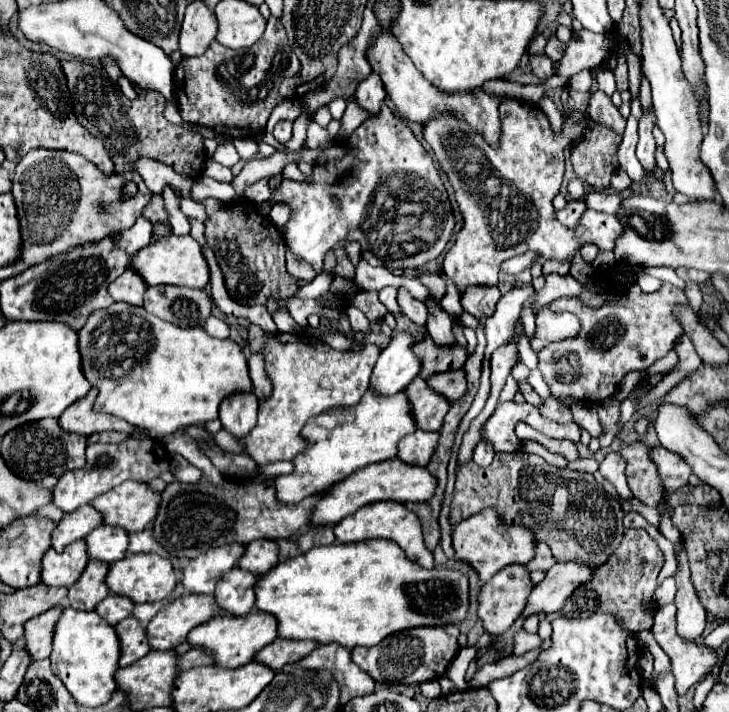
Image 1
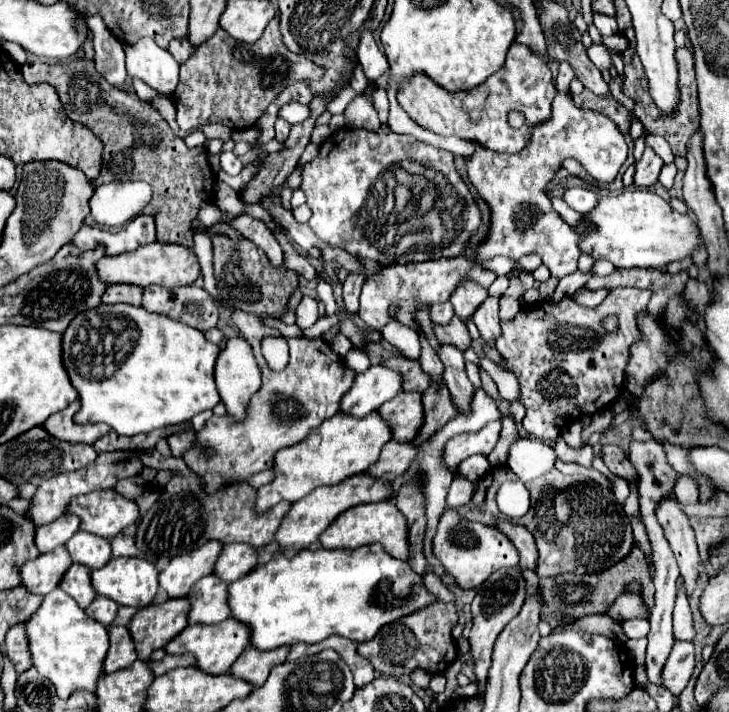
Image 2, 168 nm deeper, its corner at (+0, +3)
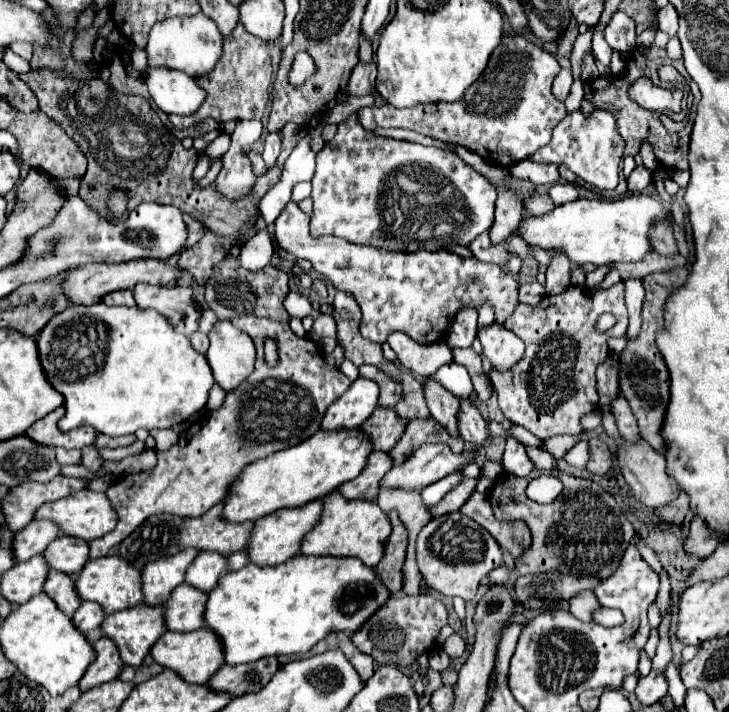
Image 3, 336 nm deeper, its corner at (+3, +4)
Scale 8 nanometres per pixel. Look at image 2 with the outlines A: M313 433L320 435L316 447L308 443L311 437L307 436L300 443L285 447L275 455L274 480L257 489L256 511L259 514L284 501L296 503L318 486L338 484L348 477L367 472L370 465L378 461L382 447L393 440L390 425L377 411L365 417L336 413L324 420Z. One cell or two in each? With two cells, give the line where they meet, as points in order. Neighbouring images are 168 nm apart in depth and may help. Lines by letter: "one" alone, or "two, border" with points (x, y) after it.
A: one

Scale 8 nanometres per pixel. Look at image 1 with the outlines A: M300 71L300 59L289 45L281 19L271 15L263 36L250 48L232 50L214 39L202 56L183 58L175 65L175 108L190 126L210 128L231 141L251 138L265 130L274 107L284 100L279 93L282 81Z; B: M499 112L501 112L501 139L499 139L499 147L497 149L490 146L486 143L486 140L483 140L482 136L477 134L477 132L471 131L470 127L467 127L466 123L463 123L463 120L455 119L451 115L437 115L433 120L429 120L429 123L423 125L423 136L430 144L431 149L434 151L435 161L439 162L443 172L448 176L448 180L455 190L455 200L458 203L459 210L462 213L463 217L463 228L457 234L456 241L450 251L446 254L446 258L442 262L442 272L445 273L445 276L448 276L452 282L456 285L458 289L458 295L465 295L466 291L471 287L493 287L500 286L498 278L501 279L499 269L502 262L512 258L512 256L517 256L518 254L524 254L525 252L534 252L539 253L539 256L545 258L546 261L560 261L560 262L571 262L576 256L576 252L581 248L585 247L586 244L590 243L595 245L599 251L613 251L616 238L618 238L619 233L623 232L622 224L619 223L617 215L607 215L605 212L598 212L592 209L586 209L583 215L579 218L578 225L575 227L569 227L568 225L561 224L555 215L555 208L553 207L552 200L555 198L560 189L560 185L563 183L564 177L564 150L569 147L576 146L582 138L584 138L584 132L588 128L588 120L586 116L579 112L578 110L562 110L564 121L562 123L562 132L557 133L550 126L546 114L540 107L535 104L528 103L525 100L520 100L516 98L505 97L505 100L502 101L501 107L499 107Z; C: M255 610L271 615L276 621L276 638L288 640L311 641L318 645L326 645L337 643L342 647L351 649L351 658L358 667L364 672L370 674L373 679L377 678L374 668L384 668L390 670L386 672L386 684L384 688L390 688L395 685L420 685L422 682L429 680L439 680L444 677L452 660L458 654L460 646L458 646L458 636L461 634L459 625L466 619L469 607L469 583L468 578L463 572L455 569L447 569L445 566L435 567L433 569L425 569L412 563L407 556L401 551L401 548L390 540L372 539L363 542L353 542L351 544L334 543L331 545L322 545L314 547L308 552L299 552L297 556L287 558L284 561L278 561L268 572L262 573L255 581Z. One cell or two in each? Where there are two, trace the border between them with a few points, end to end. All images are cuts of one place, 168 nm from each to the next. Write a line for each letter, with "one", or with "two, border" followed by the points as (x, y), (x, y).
A: one
B: one
C: two, border (458, 625), (456, 623), (422, 624), (390, 633), (373, 646), (355, 646), (351, 649)

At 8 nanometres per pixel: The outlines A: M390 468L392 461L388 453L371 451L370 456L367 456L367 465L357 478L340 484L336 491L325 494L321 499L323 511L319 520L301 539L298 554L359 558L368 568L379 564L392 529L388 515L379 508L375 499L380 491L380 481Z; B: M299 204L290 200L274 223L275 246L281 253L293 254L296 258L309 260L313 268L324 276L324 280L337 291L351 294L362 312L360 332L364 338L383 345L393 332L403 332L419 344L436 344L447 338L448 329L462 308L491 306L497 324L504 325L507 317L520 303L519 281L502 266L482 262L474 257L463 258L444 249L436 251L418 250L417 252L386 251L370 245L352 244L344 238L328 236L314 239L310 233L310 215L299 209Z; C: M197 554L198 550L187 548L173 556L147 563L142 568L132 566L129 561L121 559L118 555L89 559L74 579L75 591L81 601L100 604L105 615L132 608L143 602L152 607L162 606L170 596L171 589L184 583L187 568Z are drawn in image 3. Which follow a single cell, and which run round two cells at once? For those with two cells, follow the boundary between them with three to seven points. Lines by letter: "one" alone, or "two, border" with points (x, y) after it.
A: two, border (336, 491), (346, 499), (374, 500)
B: one
C: two, border (141, 568), (141, 593), (143, 601)

